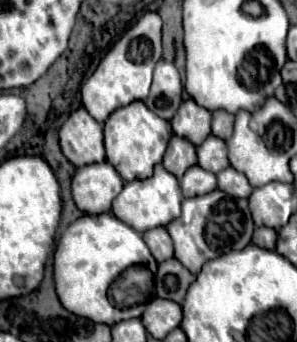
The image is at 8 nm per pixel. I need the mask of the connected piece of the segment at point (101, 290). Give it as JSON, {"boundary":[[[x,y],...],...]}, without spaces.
{"boundary":[[[111,212],[91,216],[85,214],[69,224],[59,240],[59,250],[53,256],[53,278],[55,290],[61,304],[83,318],[101,324],[117,324],[121,320],[139,318],[145,310],[143,304],[133,302],[119,302],[113,304],[113,296],[109,292],[115,278],[129,266],[143,264],[156,275],[158,263],[155,262],[151,250],[143,242],[141,234],[133,230],[129,224],[115,218]]]}

